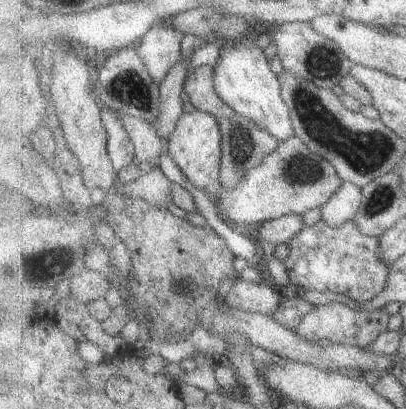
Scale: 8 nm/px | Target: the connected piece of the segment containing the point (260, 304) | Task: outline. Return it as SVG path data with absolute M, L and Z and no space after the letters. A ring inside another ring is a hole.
M238 278L226 301L231 307L273 316L283 304L285 297L286 291L270 281L260 285Z

